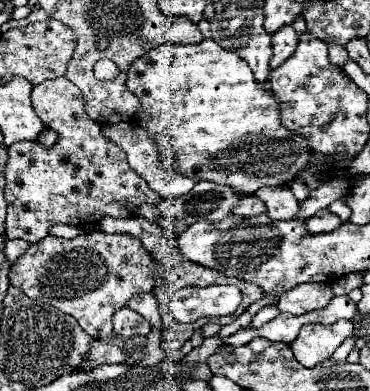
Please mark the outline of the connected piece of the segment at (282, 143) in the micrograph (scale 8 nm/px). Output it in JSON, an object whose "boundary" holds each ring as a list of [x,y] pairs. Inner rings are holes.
{"boundary":[[[203,40],[189,46],[163,44],[149,50],[131,64],[127,88],[141,102],[135,122],[155,144],[159,144],[161,168],[165,172],[229,186],[237,194],[251,194],[261,186],[289,184],[303,168],[309,168],[315,162],[305,140],[281,126],[275,96],[271,96],[263,84],[257,84],[251,68],[245,66],[245,60],[235,52],[221,48],[215,40]]]}

